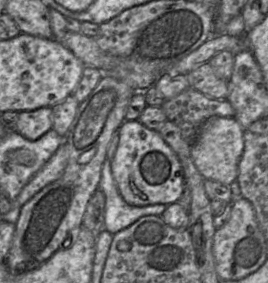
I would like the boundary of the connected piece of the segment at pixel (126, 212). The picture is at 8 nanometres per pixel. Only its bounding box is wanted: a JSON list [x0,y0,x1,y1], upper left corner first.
[98,158,167,237]

